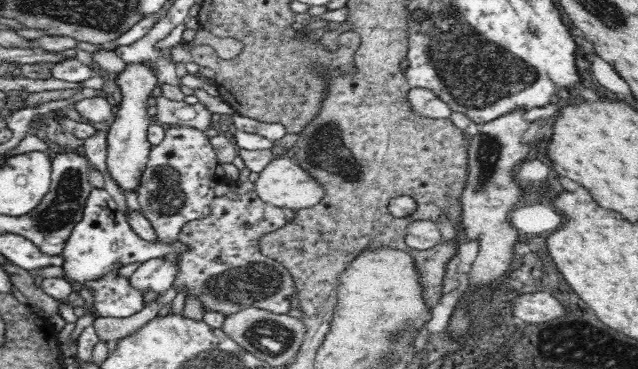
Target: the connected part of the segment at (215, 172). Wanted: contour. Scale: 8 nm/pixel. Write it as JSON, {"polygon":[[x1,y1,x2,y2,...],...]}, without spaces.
{"polygon":[[171,126,165,130,161,143,152,146,147,165,143,170,136,193,142,215,151,223,157,233,159,242,171,244,179,241,182,227,189,221,207,218,211,214,210,206,215,200,215,187,228,181,226,166,216,156,215,150,204,131,191,126]]}

